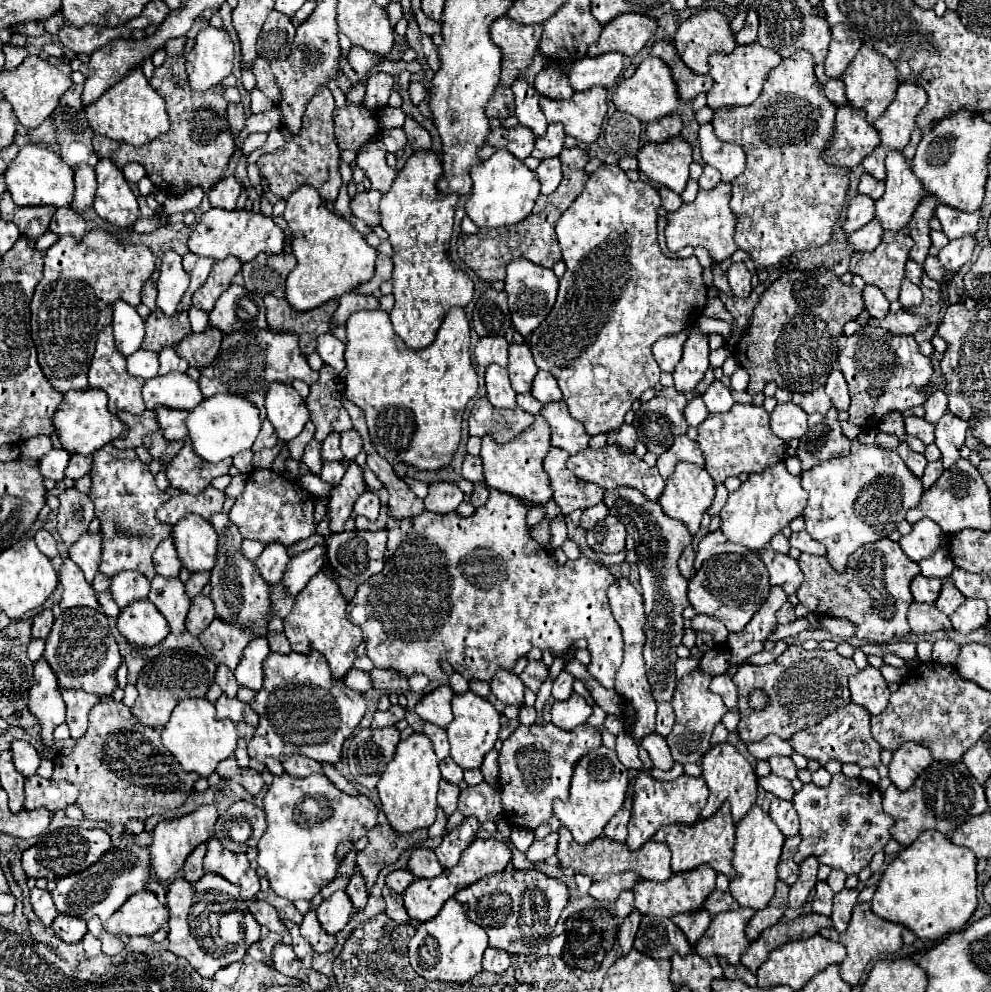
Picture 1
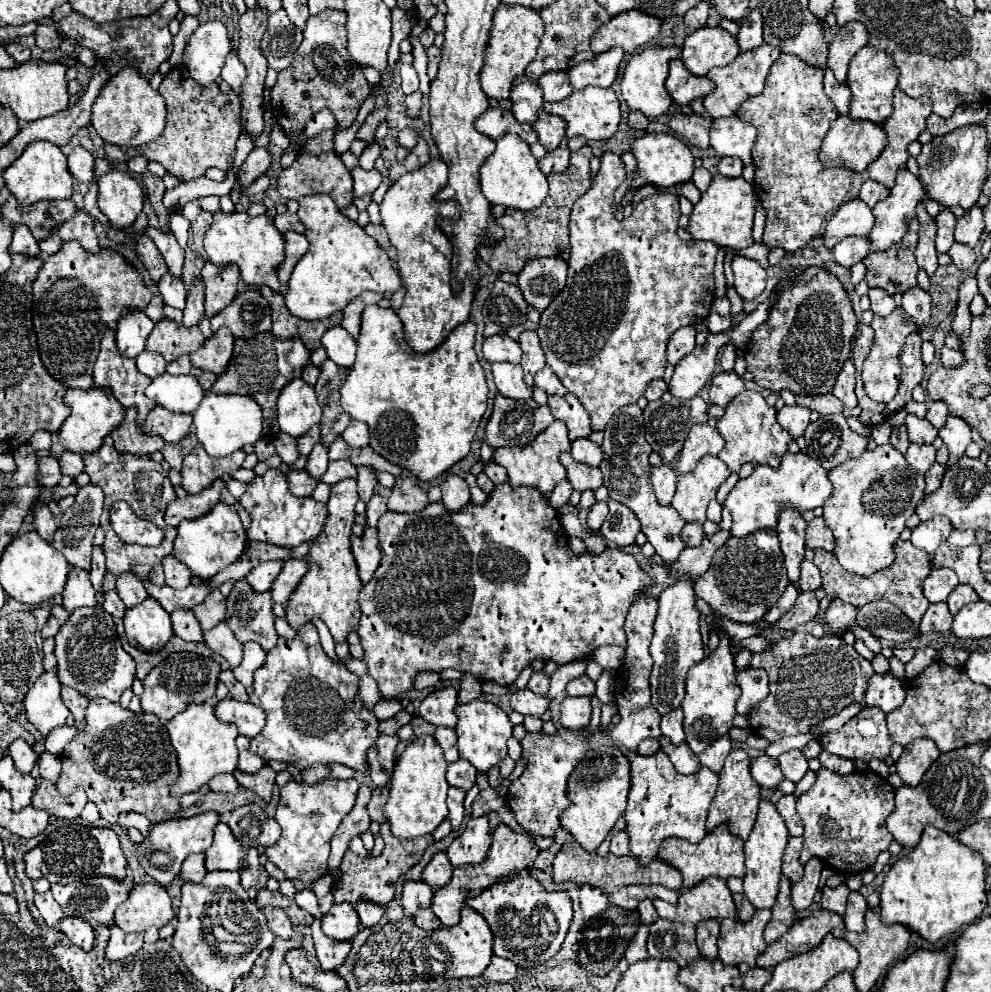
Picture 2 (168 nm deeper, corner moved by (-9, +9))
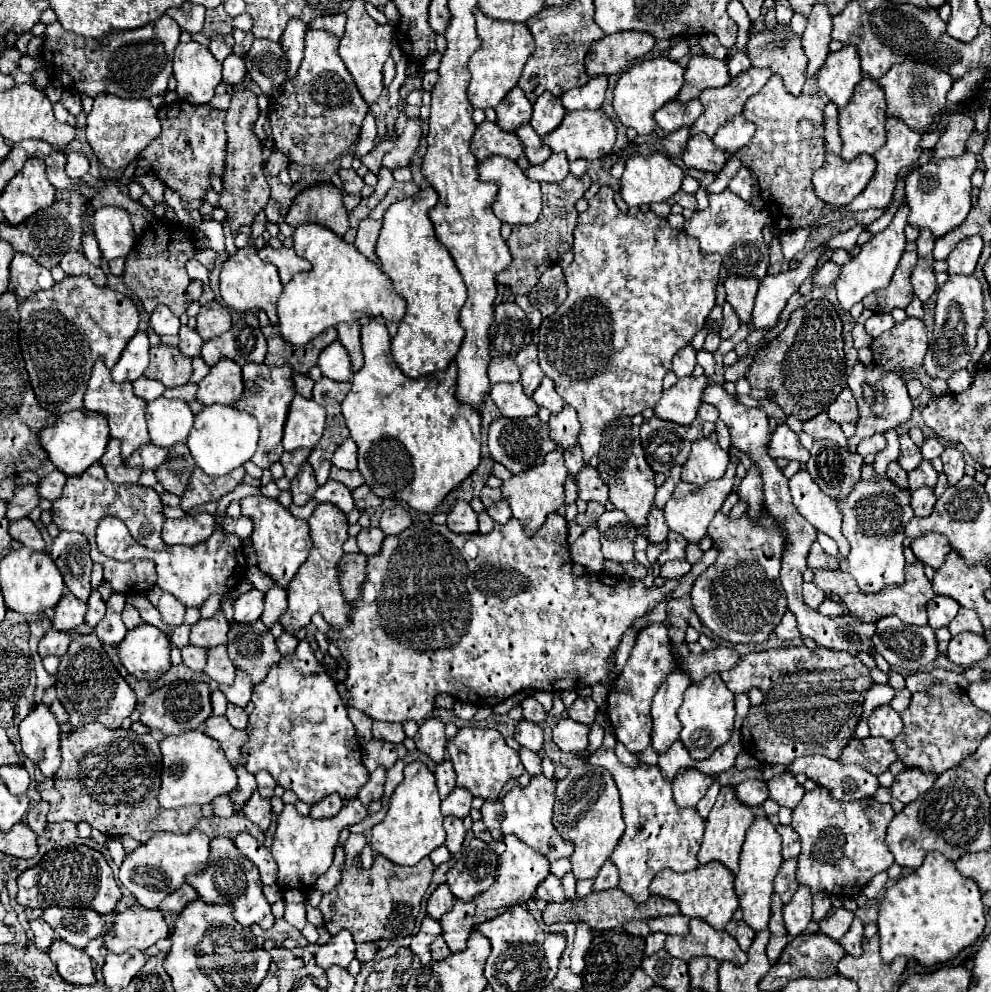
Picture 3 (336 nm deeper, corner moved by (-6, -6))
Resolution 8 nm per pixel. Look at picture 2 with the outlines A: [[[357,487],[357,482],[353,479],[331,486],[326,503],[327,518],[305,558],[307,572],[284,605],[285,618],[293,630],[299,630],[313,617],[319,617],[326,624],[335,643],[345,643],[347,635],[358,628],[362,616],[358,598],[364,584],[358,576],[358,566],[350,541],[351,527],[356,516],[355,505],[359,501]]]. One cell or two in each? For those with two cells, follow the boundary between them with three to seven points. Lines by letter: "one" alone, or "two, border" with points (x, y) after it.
A: one

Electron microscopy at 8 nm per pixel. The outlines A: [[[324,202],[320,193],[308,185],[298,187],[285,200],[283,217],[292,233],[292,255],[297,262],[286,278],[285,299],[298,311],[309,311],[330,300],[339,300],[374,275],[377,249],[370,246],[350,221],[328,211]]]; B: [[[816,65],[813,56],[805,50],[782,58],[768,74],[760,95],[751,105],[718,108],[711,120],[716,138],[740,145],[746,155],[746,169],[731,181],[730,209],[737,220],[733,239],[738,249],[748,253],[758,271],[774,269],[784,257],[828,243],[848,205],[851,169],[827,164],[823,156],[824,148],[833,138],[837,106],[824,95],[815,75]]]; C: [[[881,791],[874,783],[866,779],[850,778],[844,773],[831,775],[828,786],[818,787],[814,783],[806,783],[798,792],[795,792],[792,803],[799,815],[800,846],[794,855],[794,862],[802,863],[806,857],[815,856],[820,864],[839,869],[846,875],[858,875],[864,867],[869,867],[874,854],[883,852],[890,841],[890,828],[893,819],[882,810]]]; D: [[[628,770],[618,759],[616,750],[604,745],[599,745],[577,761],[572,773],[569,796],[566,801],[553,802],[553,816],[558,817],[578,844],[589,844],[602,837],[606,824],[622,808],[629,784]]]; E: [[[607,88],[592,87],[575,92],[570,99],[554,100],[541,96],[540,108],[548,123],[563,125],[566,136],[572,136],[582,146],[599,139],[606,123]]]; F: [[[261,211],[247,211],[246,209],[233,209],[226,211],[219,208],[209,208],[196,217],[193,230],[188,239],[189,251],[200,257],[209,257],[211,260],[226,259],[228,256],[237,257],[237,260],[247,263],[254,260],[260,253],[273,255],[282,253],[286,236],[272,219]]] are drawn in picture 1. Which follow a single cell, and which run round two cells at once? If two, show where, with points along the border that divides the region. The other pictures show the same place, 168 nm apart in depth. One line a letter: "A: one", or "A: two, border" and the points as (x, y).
A: one
B: one
C: one
D: one
E: one
F: one

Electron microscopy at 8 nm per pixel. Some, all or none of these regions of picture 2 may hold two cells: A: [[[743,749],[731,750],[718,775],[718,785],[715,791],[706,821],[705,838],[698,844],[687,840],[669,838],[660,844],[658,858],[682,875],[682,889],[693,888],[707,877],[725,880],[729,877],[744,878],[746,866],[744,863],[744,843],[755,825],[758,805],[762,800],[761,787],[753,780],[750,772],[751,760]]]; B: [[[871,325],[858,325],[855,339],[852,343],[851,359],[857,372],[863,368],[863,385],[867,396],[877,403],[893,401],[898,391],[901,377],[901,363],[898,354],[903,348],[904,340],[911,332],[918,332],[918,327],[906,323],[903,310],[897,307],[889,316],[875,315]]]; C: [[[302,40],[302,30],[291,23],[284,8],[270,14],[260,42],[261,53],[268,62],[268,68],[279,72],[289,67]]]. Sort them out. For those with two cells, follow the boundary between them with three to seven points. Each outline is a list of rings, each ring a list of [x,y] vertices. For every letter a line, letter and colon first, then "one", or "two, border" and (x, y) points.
A: two, border (708, 833), (723, 823), (733, 835), (744, 842)
B: two, border (870, 325), (873, 331), (873, 342), (870, 345), (868, 354), (862, 361), (863, 367)
C: one

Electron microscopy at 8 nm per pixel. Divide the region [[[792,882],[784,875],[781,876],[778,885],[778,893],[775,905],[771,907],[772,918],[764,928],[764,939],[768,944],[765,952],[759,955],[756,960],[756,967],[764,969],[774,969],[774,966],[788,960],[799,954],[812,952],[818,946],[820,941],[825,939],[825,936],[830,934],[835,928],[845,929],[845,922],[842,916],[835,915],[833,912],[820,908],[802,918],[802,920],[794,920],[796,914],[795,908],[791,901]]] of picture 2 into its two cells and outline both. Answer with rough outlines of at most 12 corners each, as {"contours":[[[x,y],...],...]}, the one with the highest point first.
{"contours":[[[782,875],[764,939],[774,944],[796,922],[791,880]],[[822,908],[797,920],[757,957],[772,970],[812,952],[842,916]]]}

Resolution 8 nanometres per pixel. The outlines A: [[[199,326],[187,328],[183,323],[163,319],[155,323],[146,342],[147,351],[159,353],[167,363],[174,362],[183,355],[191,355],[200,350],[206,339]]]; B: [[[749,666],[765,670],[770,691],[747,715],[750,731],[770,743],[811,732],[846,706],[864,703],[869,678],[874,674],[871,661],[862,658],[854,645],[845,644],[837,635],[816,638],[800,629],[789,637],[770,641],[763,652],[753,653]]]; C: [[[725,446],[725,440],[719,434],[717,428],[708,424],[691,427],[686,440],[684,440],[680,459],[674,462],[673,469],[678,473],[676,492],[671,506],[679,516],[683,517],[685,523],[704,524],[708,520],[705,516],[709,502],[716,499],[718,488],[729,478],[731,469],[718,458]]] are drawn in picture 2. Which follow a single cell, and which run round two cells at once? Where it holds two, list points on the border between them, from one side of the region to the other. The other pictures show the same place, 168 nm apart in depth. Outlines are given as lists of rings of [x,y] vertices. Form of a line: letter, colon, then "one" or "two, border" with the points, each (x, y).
A: one
B: one
C: two, border (717, 456), (706, 454), (691, 471), (678, 475)

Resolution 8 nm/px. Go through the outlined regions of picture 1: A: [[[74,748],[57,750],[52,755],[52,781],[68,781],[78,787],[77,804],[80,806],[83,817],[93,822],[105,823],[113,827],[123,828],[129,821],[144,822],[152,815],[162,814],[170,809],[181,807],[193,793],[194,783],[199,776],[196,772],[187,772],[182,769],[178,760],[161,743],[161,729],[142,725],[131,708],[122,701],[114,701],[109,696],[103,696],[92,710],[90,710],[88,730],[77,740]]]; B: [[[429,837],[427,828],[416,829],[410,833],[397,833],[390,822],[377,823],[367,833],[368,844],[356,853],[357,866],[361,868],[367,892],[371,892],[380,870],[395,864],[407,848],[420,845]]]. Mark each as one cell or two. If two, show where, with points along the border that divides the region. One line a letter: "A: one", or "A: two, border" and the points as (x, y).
A: one
B: one

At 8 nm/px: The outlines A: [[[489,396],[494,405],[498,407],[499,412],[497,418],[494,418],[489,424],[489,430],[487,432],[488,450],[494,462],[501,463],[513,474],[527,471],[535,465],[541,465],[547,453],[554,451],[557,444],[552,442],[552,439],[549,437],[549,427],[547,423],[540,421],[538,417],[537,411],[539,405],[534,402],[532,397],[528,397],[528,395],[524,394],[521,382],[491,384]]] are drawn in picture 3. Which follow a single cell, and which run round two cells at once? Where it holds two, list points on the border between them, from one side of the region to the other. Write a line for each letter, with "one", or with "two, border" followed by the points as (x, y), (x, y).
A: two, border (536, 414), (519, 417), (499, 415)

